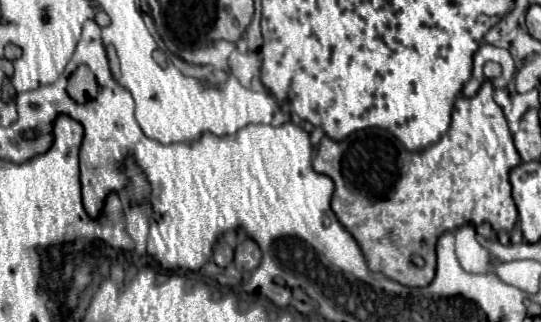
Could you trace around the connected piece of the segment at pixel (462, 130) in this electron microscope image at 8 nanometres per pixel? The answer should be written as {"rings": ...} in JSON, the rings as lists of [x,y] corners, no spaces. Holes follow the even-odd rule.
{"rings":[[[484,81],[484,85],[480,87],[480,91],[474,95],[474,97],[458,97],[456,103],[454,103],[454,111],[452,111],[452,123],[450,123],[450,129],[448,133],[434,145],[430,145],[428,149],[422,149],[422,151],[408,151],[404,149],[404,145],[392,137],[388,131],[384,129],[362,129],[362,131],[356,131],[352,133],[350,137],[342,139],[342,141],[334,141],[330,137],[322,137],[320,141],[320,147],[316,151],[316,157],[312,161],[314,169],[318,173],[324,173],[328,175],[332,181],[334,181],[334,195],[332,195],[332,201],[330,201],[330,207],[334,211],[334,215],[338,217],[338,221],[344,225],[344,229],[356,239],[364,259],[366,259],[366,265],[370,271],[374,273],[382,273],[386,275],[388,279],[394,279],[406,287],[426,287],[432,279],[434,279],[434,271],[436,271],[436,239],[446,233],[446,231],[456,231],[458,227],[466,225],[466,223],[472,223],[472,225],[478,225],[482,221],[488,221],[494,231],[506,231],[510,233],[516,219],[518,219],[518,211],[516,211],[516,205],[514,205],[514,199],[512,199],[512,185],[510,185],[510,169],[514,169],[516,165],[520,165],[520,157],[518,157],[518,151],[514,147],[514,141],[512,141],[512,133],[508,129],[508,123],[506,123],[506,117],[500,109],[500,105],[492,99],[492,93],[494,93],[494,87],[490,81]],[[414,255],[420,255],[424,259],[424,267],[418,267],[414,265]]]}

